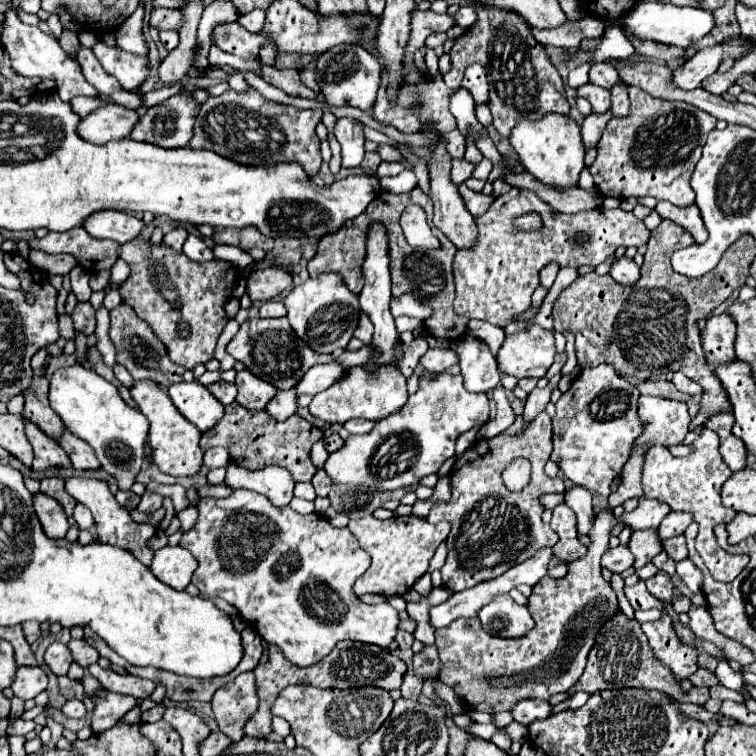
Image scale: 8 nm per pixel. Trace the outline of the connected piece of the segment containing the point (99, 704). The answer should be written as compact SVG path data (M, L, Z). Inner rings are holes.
M102 691L94 703L92 713L92 731L100 733L118 723L118 719L136 705L136 699L130 695L118 695L110 691Z

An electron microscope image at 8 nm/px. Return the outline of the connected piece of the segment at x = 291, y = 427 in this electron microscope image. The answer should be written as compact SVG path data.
M232 403L224 407L224 417L210 431L202 433L200 449L208 451L208 447L220 445L226 447L230 459L244 469L258 471L268 465L280 465L292 473L294 481L310 481L314 475L314 465L310 461L310 447L320 437L322 431L298 415L292 415L286 421L274 421L264 411L242 409L242 405Z

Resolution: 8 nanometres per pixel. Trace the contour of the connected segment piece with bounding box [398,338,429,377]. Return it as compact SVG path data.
M415 338L408 347L404 347L404 359L398 365L398 369L410 377L420 361L420 357L429 349L426 338Z

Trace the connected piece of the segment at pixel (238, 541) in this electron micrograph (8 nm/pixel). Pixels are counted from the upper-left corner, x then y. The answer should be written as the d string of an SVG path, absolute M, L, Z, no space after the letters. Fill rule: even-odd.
M238 489L226 499L202 497L198 513L196 525L180 539L180 545L198 561L192 583L200 589L200 595L208 599L222 597L234 605L240 617L248 621L266 643L278 645L288 661L298 667L316 665L338 641L344 639L374 643L380 647L392 643L400 622L398 611L388 603L364 605L352 591L358 575L370 567L370 555L360 549L348 529L334 527L318 513L300 515L290 507L276 507L264 495L248 489Z

